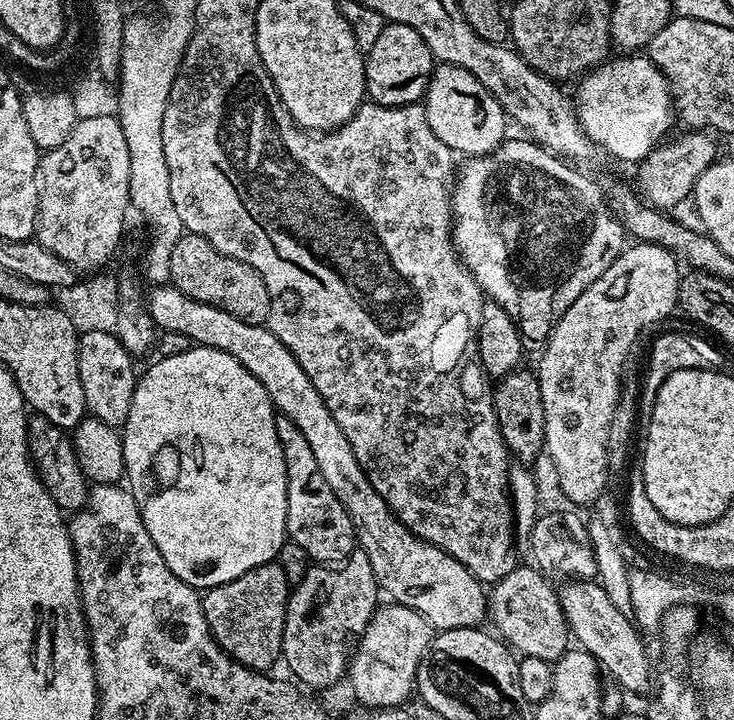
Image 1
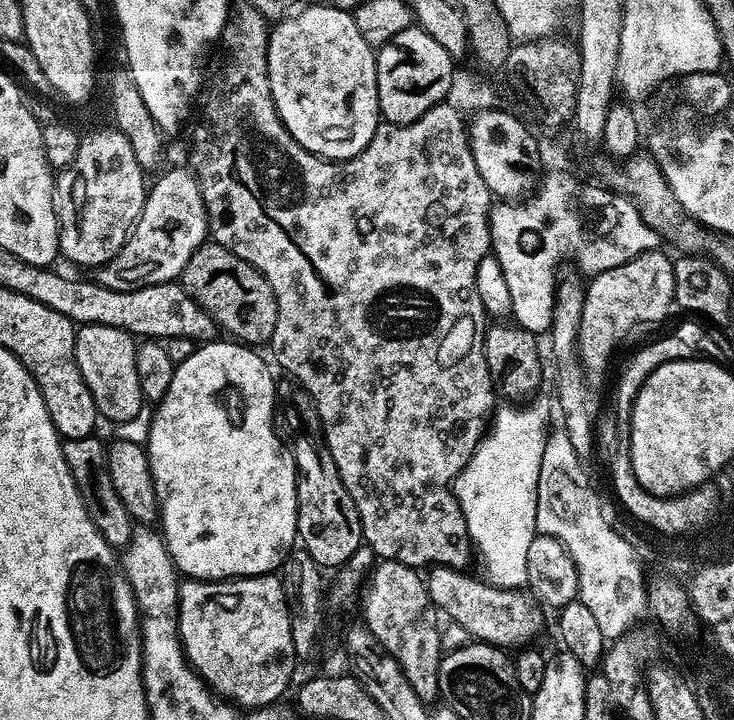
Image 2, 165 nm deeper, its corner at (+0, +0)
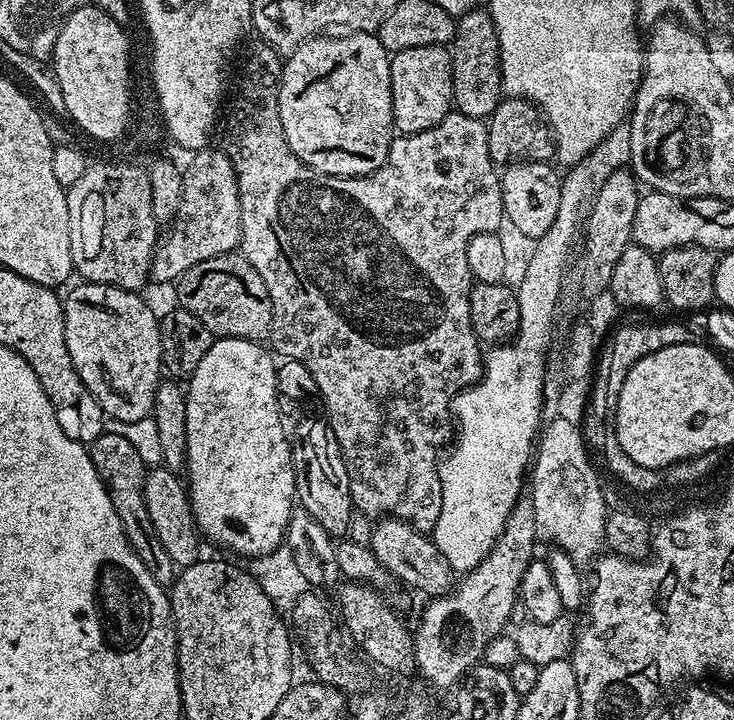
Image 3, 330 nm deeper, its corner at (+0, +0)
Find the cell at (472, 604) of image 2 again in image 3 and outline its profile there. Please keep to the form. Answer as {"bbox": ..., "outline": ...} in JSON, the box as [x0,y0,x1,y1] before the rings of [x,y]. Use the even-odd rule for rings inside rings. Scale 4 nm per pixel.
{"bbox":[370,518,454,598],"outline":[[[380,518],[375,521],[372,528],[370,547],[374,558],[382,562],[382,566],[392,575],[393,581],[401,580],[420,592],[425,592],[428,598],[446,595],[454,587],[454,573],[446,558],[432,541],[431,535],[411,528],[404,520],[395,518]]]}

